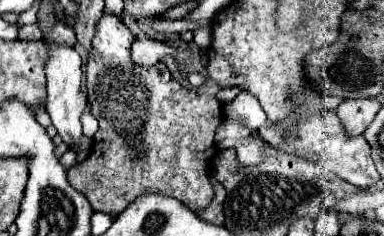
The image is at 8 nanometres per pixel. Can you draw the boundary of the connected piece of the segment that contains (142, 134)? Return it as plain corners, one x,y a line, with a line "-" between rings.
118,16
100,18
98,32
92,38
92,50
88,52
86,62
88,106
100,128
92,138
90,158
68,170
68,182
90,200
94,212
104,212
110,216
118,216
144,192
172,196
186,204
190,210
206,208
214,198
210,162
216,154
214,132
222,122
222,104
216,100
216,96
196,94
194,90
180,86
162,62
148,68
134,64
130,60
134,40
136,36
122,24

